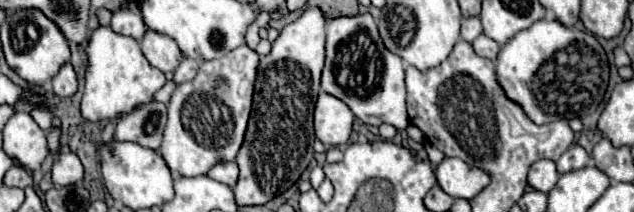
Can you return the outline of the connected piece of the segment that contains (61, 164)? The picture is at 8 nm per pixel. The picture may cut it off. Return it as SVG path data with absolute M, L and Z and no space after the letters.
M75 153L59 155L59 159L53 163L53 183L55 185L73 185L83 179L83 165Z

